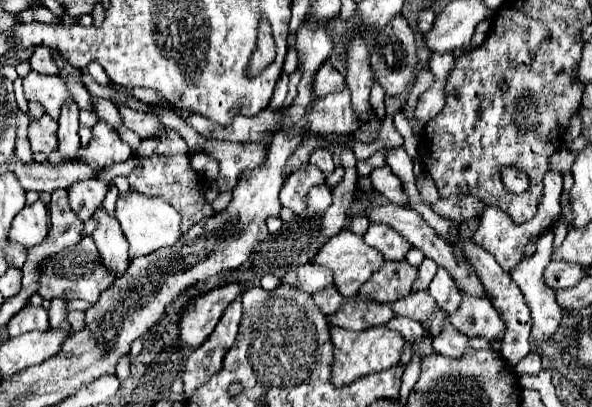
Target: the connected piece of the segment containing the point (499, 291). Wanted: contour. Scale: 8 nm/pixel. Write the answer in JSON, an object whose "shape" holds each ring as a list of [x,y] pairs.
{"shape":[[[464,240],[464,254],[468,254],[468,260],[472,262],[478,278],[484,284],[484,290],[490,296],[492,306],[496,308],[496,312],[502,316],[502,320],[506,322],[506,334],[502,338],[502,356],[504,360],[514,368],[526,354],[530,354],[530,344],[528,344],[528,336],[530,336],[530,328],[532,328],[532,320],[530,320],[530,308],[524,302],[524,296],[520,292],[520,288],[516,286],[516,282],[512,280],[512,276],[502,270],[498,266],[498,262],[494,260],[494,256],[490,252],[486,252],[484,248],[472,244],[470,240]]]}

